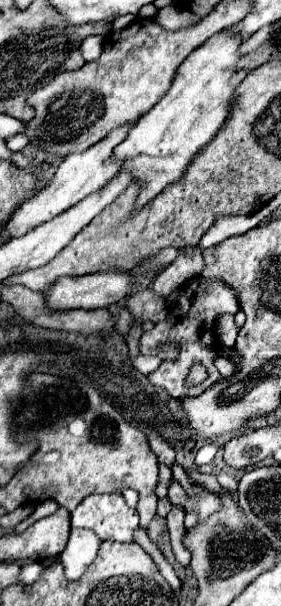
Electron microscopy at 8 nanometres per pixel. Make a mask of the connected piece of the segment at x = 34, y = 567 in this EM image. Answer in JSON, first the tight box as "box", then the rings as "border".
{"box":[21,562,45,584],"border":[[[41,562],[27,564],[27,566],[23,566],[23,568],[21,568],[21,580],[23,580],[25,584],[33,584],[33,582],[35,582],[35,578],[43,574],[43,570],[45,570],[45,564],[41,564]]]}

